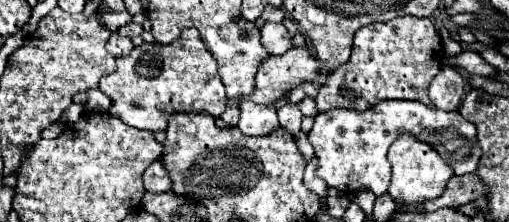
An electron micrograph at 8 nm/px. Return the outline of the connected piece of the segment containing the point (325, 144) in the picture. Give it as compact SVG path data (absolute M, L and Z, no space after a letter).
M384 100L364 112L328 110L316 116L312 130L308 132L308 140L320 160L316 174L324 178L328 186L344 194L354 194L360 188L368 188L376 196L382 196L382 186L390 184L392 174L386 154L390 144L396 142L400 134L412 134L414 138L428 142L428 146L432 146L456 174L474 172L482 154L476 140L476 126L460 112L428 108L422 102L412 100Z

